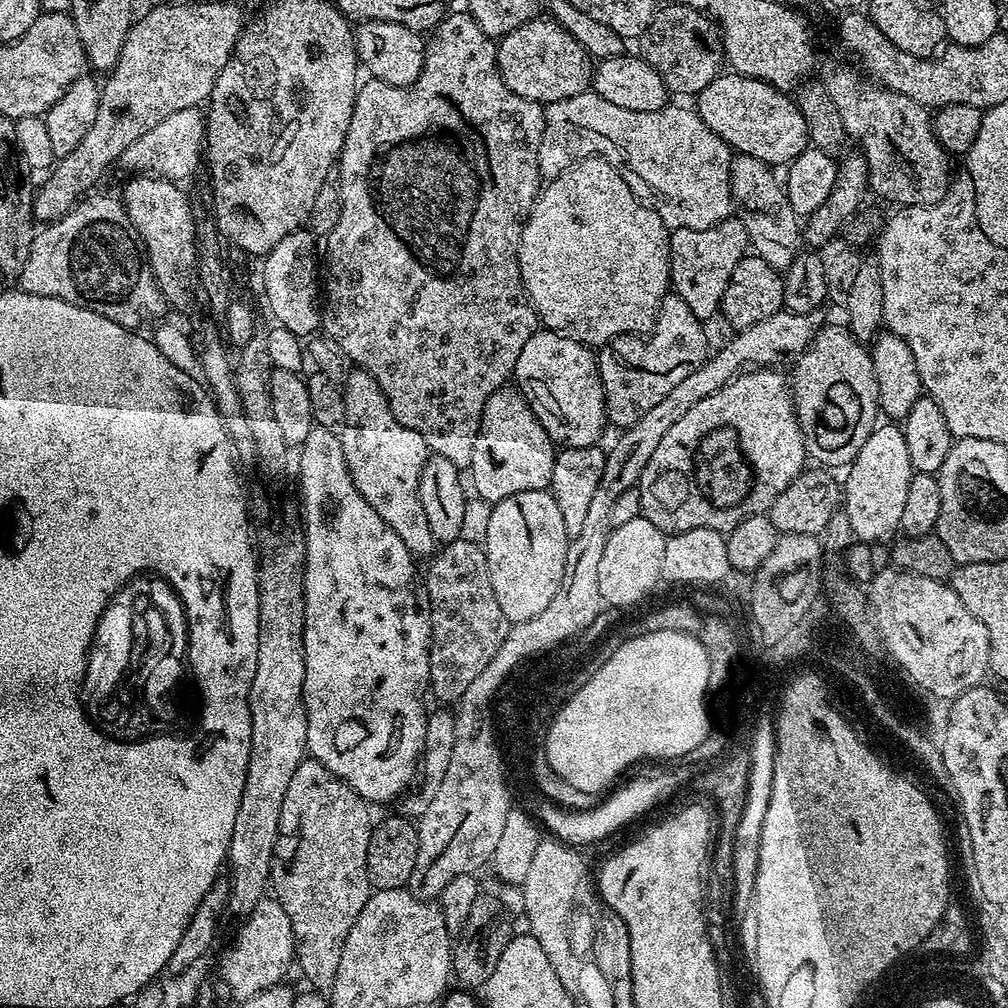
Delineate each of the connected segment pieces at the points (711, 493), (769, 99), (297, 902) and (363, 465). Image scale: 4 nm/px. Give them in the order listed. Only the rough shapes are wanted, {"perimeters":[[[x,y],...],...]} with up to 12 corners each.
{"perimeters":[[[749,370],[650,454],[640,510],[727,534],[805,471],[792,389]],[[717,76],[694,111],[729,149],[773,166],[810,144],[795,99]],[[322,762],[286,788],[269,876],[331,999],[372,889],[367,801]],[[363,368],[340,445],[358,494],[413,558],[438,542],[418,496],[430,455]]]}

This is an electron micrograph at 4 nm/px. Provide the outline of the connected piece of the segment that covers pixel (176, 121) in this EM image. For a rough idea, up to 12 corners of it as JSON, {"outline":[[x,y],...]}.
{"outline":[[178,110],[126,146],[132,174],[184,182],[202,164],[206,120]]}

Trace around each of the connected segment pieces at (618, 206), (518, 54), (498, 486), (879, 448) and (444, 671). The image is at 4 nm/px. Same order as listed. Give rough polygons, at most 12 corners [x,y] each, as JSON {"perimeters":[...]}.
{"perimeters":[[[619,172],[541,187],[520,277],[545,329],[651,329],[670,232]],[[561,24],[499,37],[496,70],[547,106],[589,91],[594,64]],[[515,387],[482,410],[470,475],[495,502],[551,485],[557,449]],[[873,428],[842,480],[857,541],[900,532],[913,471],[903,431]],[[452,540],[427,564],[428,684],[464,697],[506,642],[488,556]]]}

